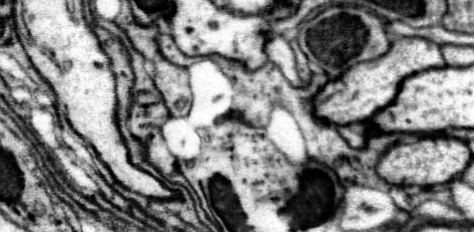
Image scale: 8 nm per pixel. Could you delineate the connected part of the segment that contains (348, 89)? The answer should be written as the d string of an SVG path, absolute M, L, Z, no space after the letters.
M404 37L404 39L392 41L390 51L382 55L382 59L374 59L370 63L358 63L358 67L350 67L350 71L344 71L336 81L330 81L314 99L316 115L334 125L348 125L354 121L366 123L378 111L386 109L396 101L400 83L406 77L432 67L444 67L444 65L446 63L440 53L440 45L428 39Z

